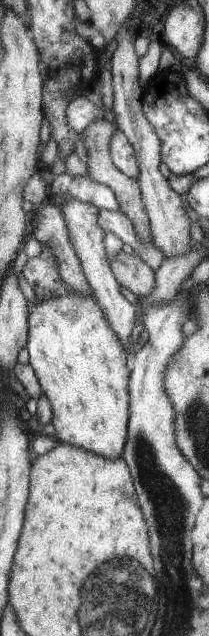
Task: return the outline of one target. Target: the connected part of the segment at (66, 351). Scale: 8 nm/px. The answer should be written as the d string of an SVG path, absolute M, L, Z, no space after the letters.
M68 287L68 294L64 296L50 298L46 302L36 298L32 307L28 304L28 312L29 362L36 371L36 378L42 385L43 394L51 402L53 410L51 422L56 433L55 440L104 458L118 458L124 450L128 436L130 418L128 383L131 361L128 360L122 342L106 322L104 310L100 308L96 296L92 291L90 294L78 294Z

